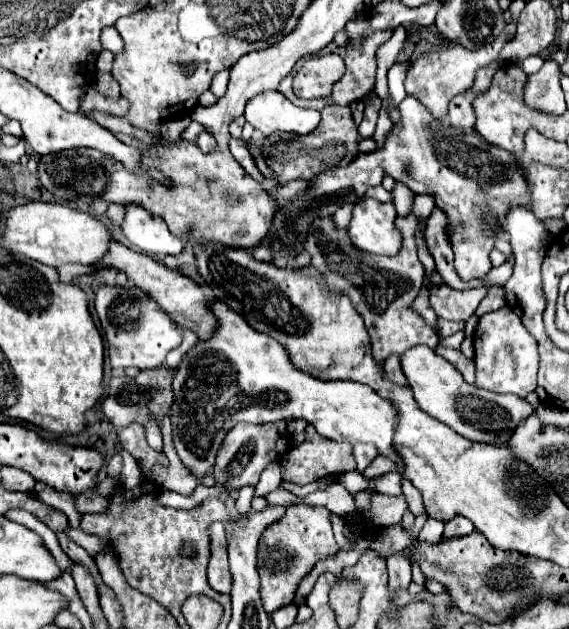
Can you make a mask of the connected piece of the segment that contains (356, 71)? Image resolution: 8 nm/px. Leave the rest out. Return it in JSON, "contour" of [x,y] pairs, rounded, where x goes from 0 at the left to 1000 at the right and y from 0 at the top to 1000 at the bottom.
{"contour":[[[640,27],[640,30],[622,30],[622,33],[615,37],[615,81],[583,81],[583,84],[594,84],[594,87],[605,94],[605,100],[608,100],[608,116],[601,119],[601,126],[598,126],[594,132],[587,132],[587,141],[583,141],[580,157],[538,161],[538,157],[524,157],[524,154],[517,151],[517,145],[513,145],[513,126],[517,126],[517,119],[524,116],[524,110],[527,110],[527,97],[524,97],[524,103],[520,103],[520,113],[513,113],[513,122],[503,122],[503,126],[492,132],[489,141],[492,141],[517,167],[524,167],[524,170],[531,170],[531,173],[555,173],[555,176],[562,176],[562,173],[566,173],[569,167],[576,167],[576,164],[615,167],[615,164],[622,164],[622,161],[633,161],[636,154],[647,151],[647,145],[650,145],[654,135],[657,135],[657,122],[661,122],[661,81],[664,81],[664,75],[668,75],[671,68],[678,68],[678,65],[685,62],[685,56],[689,56],[689,49],[647,49],[647,27]]]}

